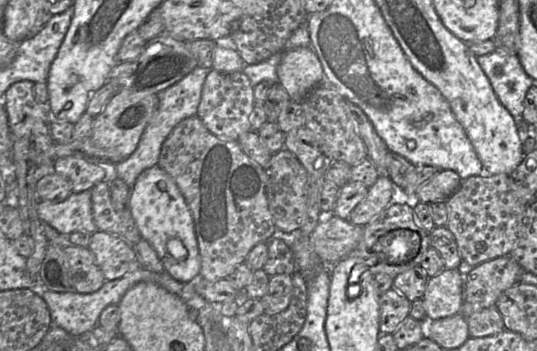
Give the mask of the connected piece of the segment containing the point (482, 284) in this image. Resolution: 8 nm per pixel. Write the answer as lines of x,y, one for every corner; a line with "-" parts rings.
509,254
471,267
464,276
462,314
496,306
499,296
520,282
521,265

